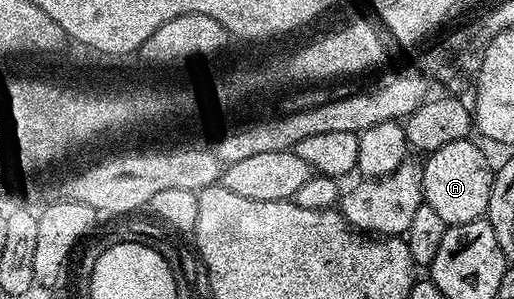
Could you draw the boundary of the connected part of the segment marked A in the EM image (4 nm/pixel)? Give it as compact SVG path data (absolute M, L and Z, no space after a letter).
M471 138L450 141L423 160L422 185L424 202L435 209L449 225L485 218L492 192L494 167L488 164L484 151Z

